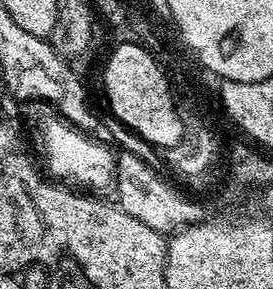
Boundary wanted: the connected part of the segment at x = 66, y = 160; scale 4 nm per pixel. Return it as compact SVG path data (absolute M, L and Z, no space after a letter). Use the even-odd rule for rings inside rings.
M30 101L24 105L25 118L33 127L33 132L41 144L41 152L50 170L48 173L56 179L71 178L89 187L86 189L98 192L114 185L118 175L118 155L107 145L95 140L96 137L85 133L73 126L68 127L68 132L61 130L55 117L55 108L46 101Z

